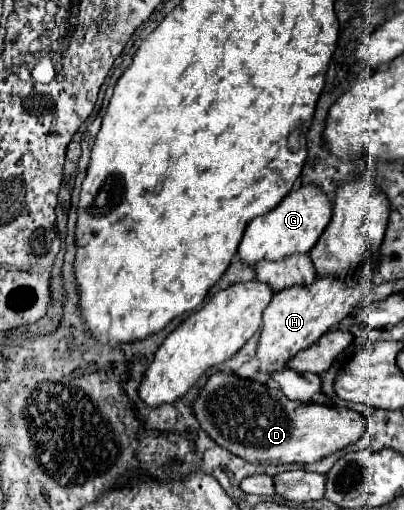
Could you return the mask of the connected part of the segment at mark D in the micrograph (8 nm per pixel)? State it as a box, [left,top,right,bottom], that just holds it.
[193,373,367,463]

